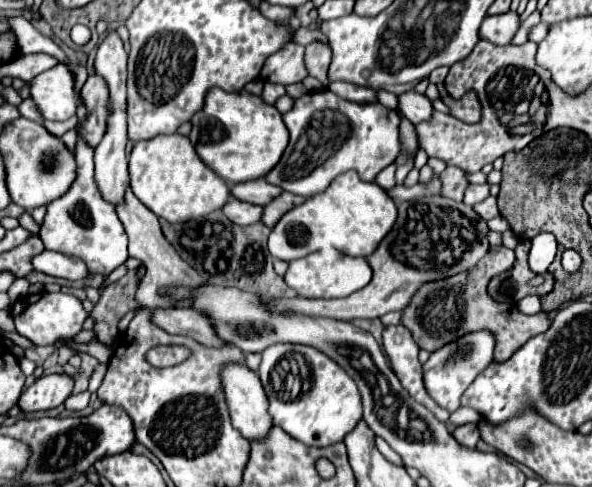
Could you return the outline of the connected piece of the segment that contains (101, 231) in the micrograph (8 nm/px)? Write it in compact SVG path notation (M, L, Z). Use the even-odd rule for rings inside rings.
M77 137L75 159L77 159L77 179L63 197L47 205L47 215L41 223L39 237L45 243L45 249L79 257L87 263L91 273L99 273L107 277L113 269L123 265L125 259L129 257L127 255L127 233L123 231L123 223L119 223L115 207L105 203L95 187L93 147L87 145L81 137Z

